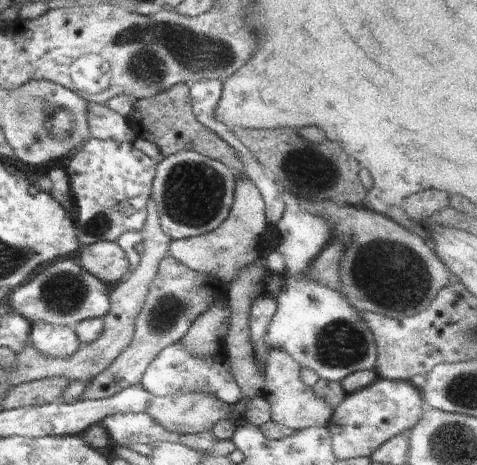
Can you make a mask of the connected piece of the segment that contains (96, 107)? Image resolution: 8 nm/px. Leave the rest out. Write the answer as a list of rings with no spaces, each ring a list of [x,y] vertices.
[[[102,103],[90,104],[88,118],[91,138],[113,138],[131,143],[137,139],[128,120]]]

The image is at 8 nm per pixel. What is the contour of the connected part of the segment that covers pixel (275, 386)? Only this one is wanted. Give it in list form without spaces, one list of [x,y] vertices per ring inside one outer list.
[[[270,349],[264,366],[265,386],[262,396],[271,404],[271,420],[292,428],[326,427],[333,417],[333,404],[307,387],[300,376],[299,364],[282,349]]]

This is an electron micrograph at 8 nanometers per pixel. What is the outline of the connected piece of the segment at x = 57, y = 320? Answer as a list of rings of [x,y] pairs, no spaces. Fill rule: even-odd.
[[[77,256],[64,257],[42,266],[38,272],[30,278],[27,283],[16,287],[7,296],[6,303],[13,308],[17,314],[24,316],[30,323],[48,323],[51,325],[64,325],[74,328],[76,323],[83,320],[104,318],[105,314],[111,310],[109,292],[111,286],[101,281],[97,276],[88,272],[79,262]]]

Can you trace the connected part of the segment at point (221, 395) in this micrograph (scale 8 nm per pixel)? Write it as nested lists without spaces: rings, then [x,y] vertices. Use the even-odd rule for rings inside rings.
[[[180,341],[164,347],[158,353],[158,356],[147,366],[140,384],[154,397],[203,393],[215,396],[231,406],[235,405],[243,395],[225,353],[212,356],[195,355]]]

